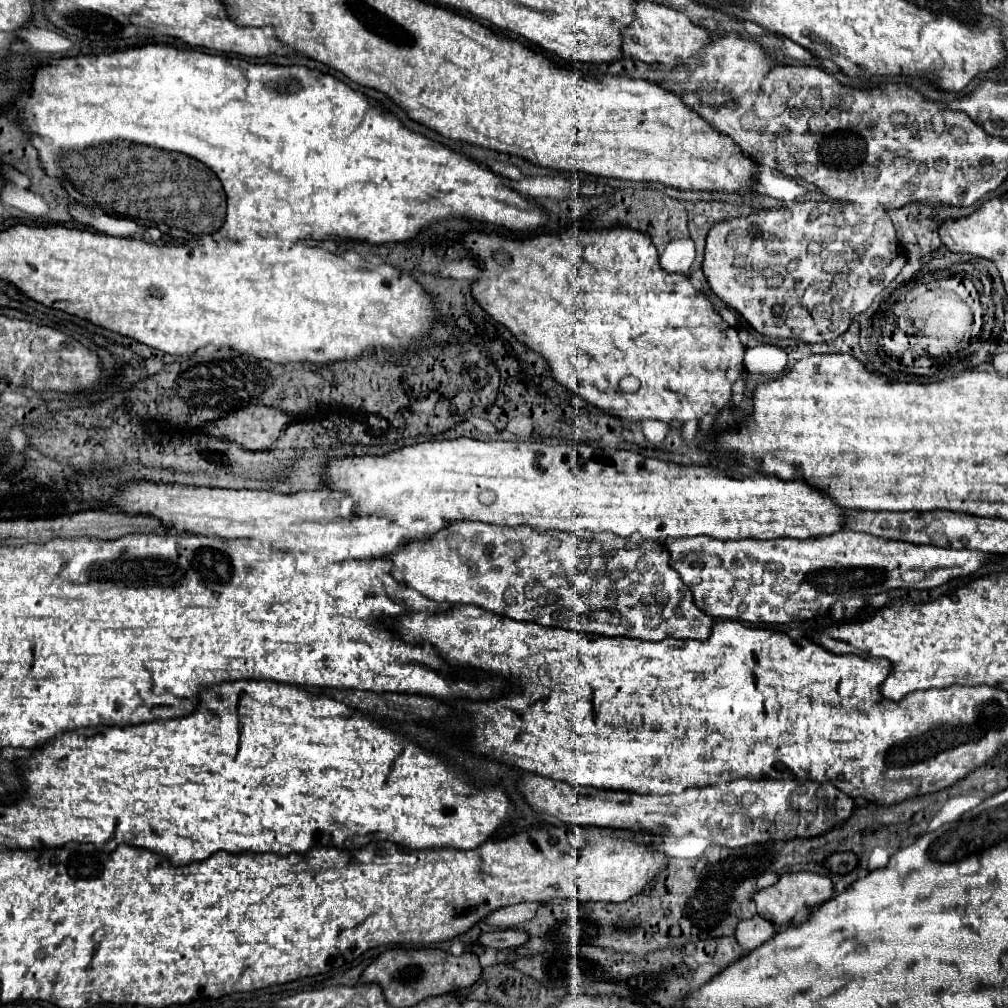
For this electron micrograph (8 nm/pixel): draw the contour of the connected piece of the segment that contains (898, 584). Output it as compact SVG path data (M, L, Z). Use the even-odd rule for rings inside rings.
M845 529L845 533L835 533L833 537L817 537L813 541L713 541L713 537L677 537L677 539L667 539L665 545L671 553L673 569L679 571L685 585L689 585L699 609L705 609L705 613L709 613L715 619L721 617L721 619L735 619L735 621L745 621L745 623L779 623L779 625L791 623L791 621L809 621L813 617L825 615L829 611L829 605L833 605L833 601L837 601L841 597L855 597L855 595L871 597L871 595L887 593L891 589L933 589L951 579L967 577L987 563L1003 561L999 555L987 555L987 553L981 553L975 549L945 549L945 547L937 547L937 545L917 545L917 543L913 545L907 541L885 541L881 537L857 533L857 531L849 531L849 529Z

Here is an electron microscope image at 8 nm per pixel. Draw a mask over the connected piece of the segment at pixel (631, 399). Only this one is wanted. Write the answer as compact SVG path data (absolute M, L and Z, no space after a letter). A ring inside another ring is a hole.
M578 221L572 222L565 229L557 232L539 232L539 235L531 235L523 239L505 239L499 237L497 233L467 233L463 237L463 245L467 249L471 249L473 253L479 255L481 259L481 269L483 275L477 283L473 283L471 293L477 299L477 303L503 327L507 327L519 343L527 345L531 351L539 353L549 369L551 375L557 383L569 387L571 391L575 391L579 397L583 397L589 405L597 407L601 413L609 415L609 417L617 417L621 421L645 421L645 419L657 419L663 423L673 423L677 421L679 425L685 425L687 421L701 421L705 415L717 415L721 409L727 409L733 405L733 383L737 379L741 379L743 371L745 371L745 347L739 341L739 335L735 329L731 329L723 317L713 309L711 301L699 293L697 289L693 289L693 285L689 283L687 275L677 275L677 273L667 273L661 269L659 265L659 255L657 249L651 245L651 239L645 233L639 231L631 231L631 229L603 229L590 230L582 228ZM631 375L635 379L639 379L639 389L633 393L625 393L619 389L619 381Z

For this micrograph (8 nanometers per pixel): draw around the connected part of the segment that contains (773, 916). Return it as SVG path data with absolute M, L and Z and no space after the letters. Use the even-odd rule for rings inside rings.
M787 873L787 875L781 875L775 885L757 891L753 895L753 901L755 901L755 907L757 907L757 915L761 915L763 919L767 919L767 921L771 921L775 925L785 925L795 917L795 913L825 903L831 897L831 893L833 893L833 883L825 875Z

